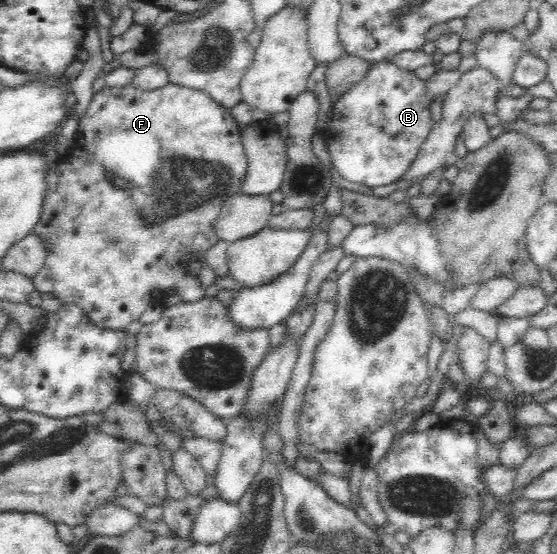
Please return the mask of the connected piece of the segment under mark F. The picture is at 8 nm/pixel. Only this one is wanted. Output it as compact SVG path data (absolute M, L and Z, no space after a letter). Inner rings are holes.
M170 83L154 90L140 90L129 84L114 88L105 86L94 93L87 111L80 116L79 128L73 142L70 142L71 152L67 152L56 160L45 172L45 193L39 212L39 221L34 226L33 234L36 234L42 241L42 245L46 248L47 258L39 274L33 277L36 291L42 295L54 296L62 304L74 303L80 306L96 325L116 327L122 330L125 330L131 322L138 320L148 308L152 308L152 304L163 291L175 289L176 295L184 302L196 302L204 298L205 287L201 286L198 276L189 273L187 268L190 262L203 259L206 252L218 242L213 220L219 215L225 198L239 192L247 167L240 126L229 114L228 107L214 102L214 99L203 90ZM124 150L130 150L130 158L141 158L142 162L146 162L146 166L150 166L150 170L146 170L146 178L150 178L150 182L138 182L138 177L132 177L132 182L111 180L111 169L108 164L114 162L114 154L124 154Z

